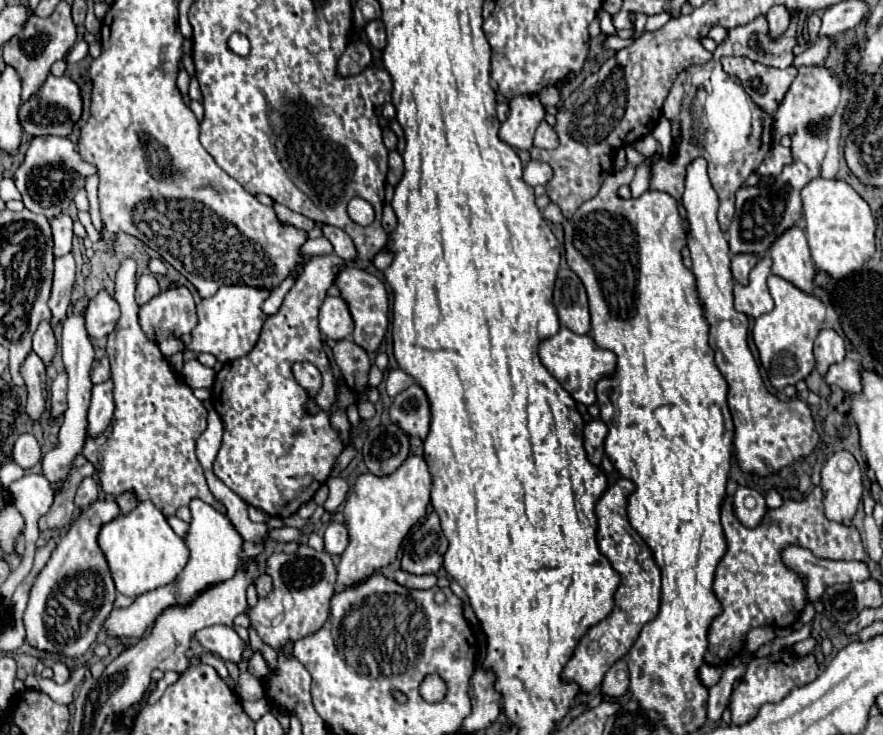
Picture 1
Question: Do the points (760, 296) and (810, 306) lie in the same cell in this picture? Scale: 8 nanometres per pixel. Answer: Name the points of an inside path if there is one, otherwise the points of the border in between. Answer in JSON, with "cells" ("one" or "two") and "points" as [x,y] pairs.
{"cells":"two","points":[[753,320],[760,317],[760,315],[770,313],[774,309],[775,303],[767,284],[768,277],[771,274]]}

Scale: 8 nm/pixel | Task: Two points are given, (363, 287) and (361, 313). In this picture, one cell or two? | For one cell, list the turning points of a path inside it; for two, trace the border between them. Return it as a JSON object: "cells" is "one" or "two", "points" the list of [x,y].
{"cells":"one","points":[[359,302]]}

